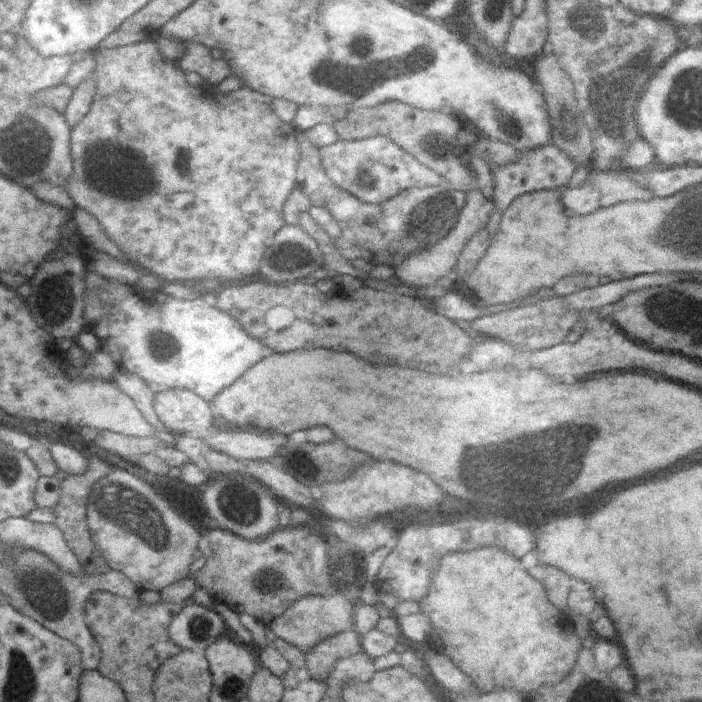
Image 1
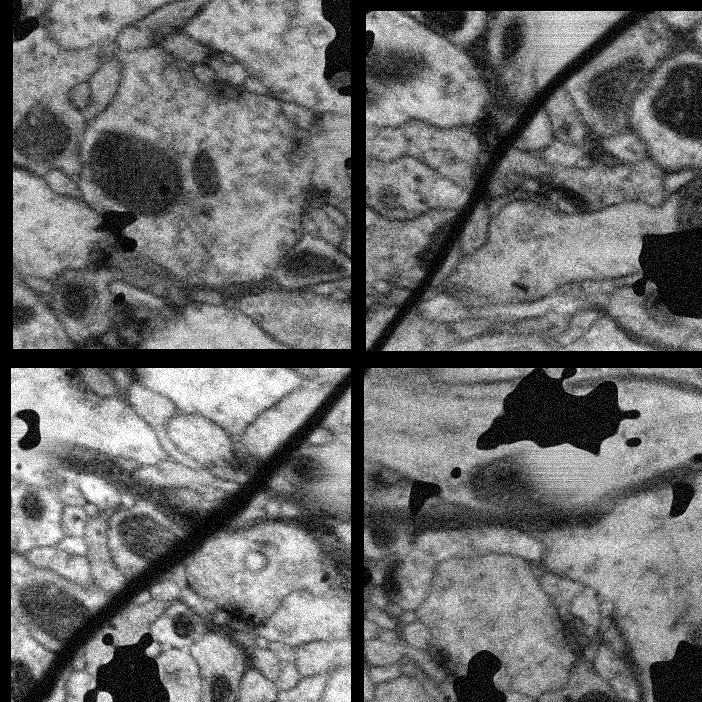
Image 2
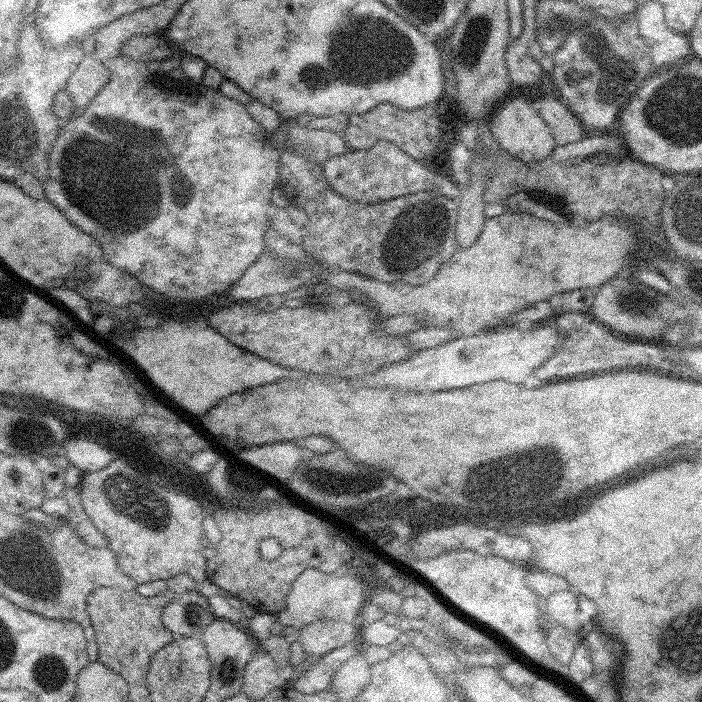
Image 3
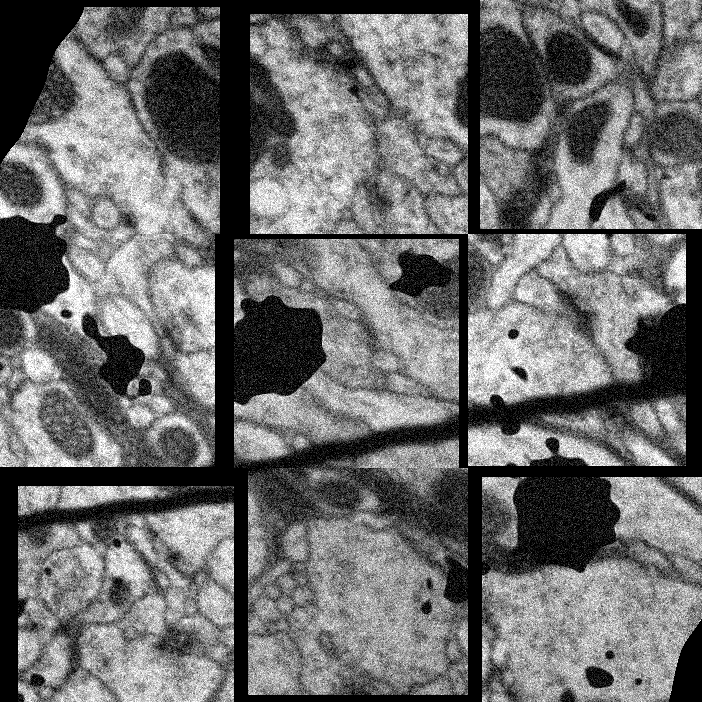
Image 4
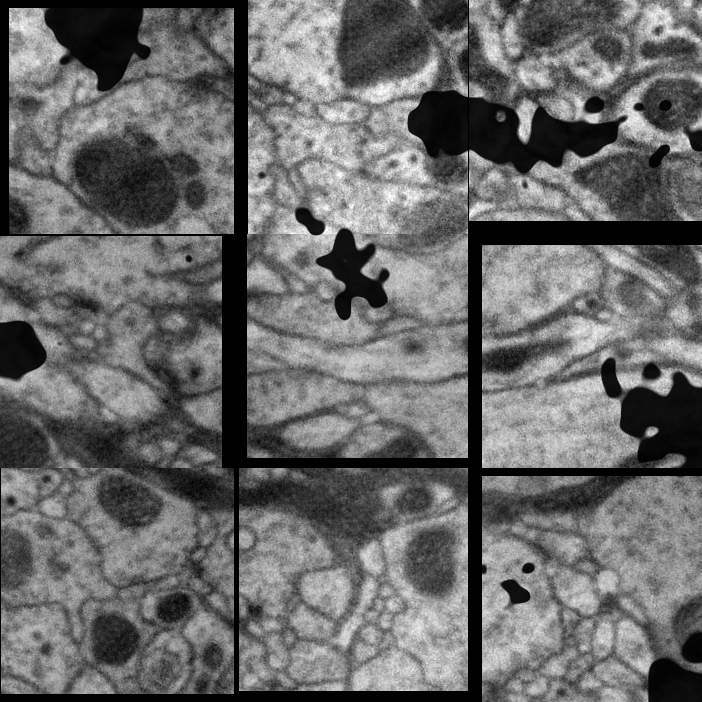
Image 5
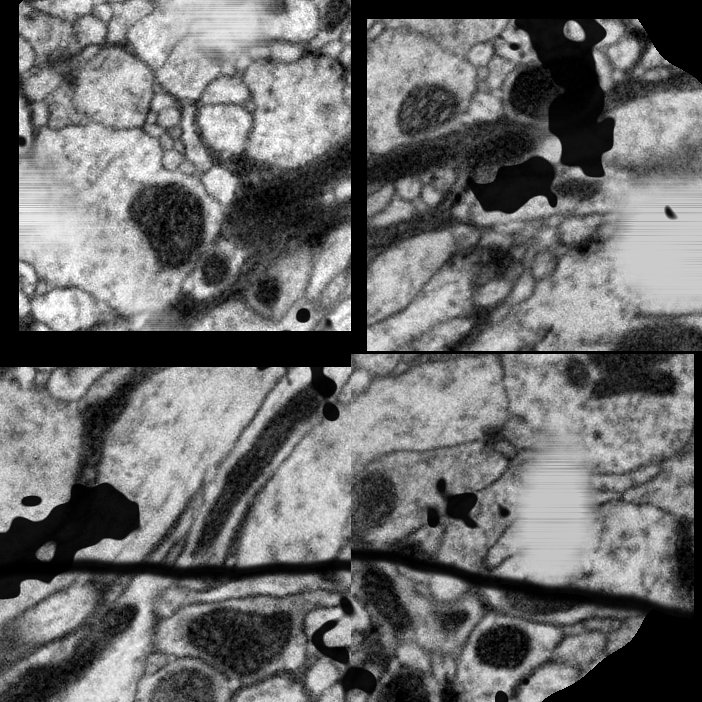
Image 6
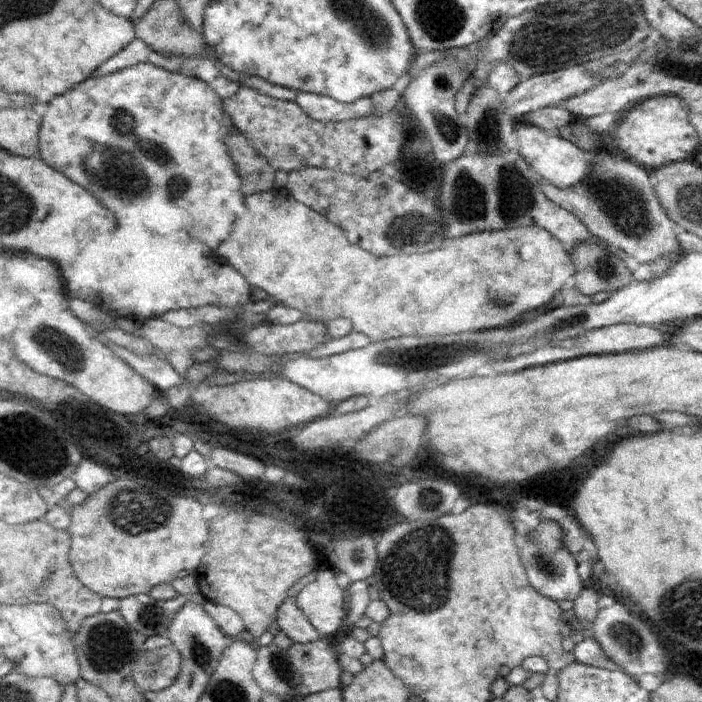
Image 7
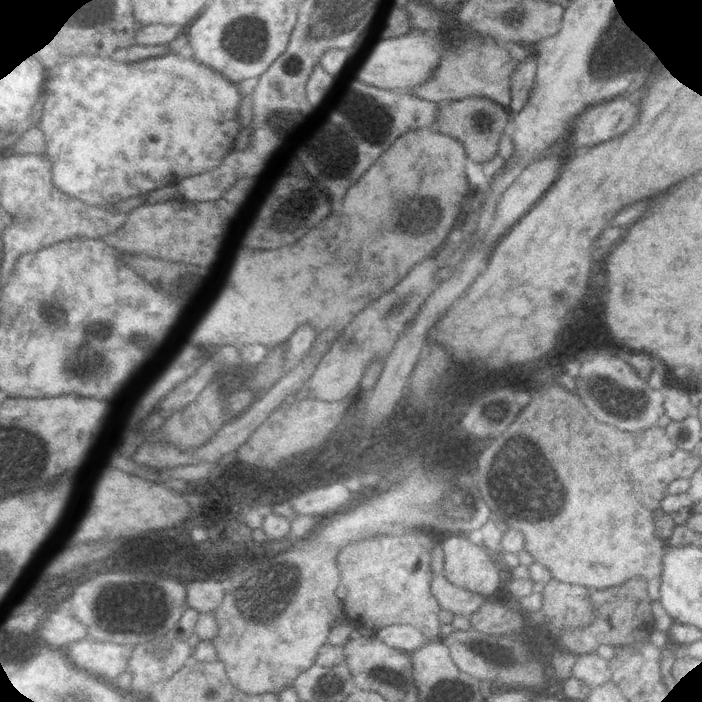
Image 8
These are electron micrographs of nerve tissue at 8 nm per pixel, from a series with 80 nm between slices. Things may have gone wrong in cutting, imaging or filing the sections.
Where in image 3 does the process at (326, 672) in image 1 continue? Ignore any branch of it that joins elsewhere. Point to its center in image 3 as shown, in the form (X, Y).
(319, 639)

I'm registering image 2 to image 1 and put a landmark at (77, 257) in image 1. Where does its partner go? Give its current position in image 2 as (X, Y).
(94, 257)

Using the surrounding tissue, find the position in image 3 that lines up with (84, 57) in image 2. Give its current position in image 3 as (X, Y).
(61, 67)

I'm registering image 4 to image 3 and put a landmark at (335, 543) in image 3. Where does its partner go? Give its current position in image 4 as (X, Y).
(259, 502)

